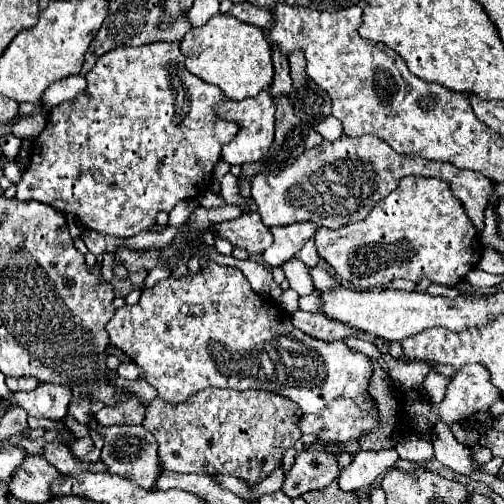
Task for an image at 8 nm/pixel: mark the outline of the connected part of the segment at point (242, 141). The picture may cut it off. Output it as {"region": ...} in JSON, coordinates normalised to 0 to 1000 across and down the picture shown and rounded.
{"region":[[[522,179],[506,192],[464,202],[456,198],[452,206],[437,210],[437,230],[444,230],[448,238],[468,238],[476,246],[476,262],[468,266],[468,274],[444,290],[440,298],[440,313],[456,325],[456,329],[480,329],[492,321],[512,321],[540,290],[546,264],[546,222],[548,210],[532,181]]]}

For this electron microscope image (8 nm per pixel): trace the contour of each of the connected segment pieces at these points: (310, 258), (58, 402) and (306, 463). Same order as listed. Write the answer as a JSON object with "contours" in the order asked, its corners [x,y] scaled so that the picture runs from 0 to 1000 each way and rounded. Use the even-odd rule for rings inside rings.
{"contours":[[[[611,476],[611,484],[603,484],[603,492],[587,504],[587,512],[591,516],[599,516],[607,528],[615,528],[615,532],[623,532],[623,528],[631,528],[631,520],[635,520],[635,508],[627,504],[627,492],[623,492],[623,476]]],[[[75,762],[63,778],[32,778],[24,790],[4,790],[4,798],[44,806],[60,825],[123,833],[131,825],[143,778],[135,766],[115,762]]],[[[603,893],[587,905],[587,917],[563,952],[560,976],[567,976],[575,988],[587,988],[599,984],[603,976],[647,968],[671,944],[675,944],[675,925],[663,901]]]]}

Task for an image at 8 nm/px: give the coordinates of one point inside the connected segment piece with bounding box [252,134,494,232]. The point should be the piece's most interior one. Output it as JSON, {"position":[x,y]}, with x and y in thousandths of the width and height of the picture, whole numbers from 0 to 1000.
{"position":[669,363]}

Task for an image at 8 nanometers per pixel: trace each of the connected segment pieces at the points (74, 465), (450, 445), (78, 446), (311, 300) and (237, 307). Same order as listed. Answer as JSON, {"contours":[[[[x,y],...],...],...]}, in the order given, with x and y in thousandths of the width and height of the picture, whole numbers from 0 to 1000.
{"contours":[[[[95,877],[87,885],[87,905],[107,921],[123,940],[159,940],[159,937],[214,937],[206,917],[159,917],[131,881]]],[[[869,841],[857,865],[857,881],[861,881],[861,901],[865,913],[889,929],[897,929],[909,940],[933,940],[937,937],[937,897],[929,885],[913,881],[901,861],[893,857],[889,845]]],[[[159,869],[159,873],[151,873],[151,881],[143,881],[139,889],[143,889],[143,897],[147,897],[155,909],[163,909],[167,901],[175,901],[175,897],[187,893],[187,881],[183,881],[179,869]]],[[[611,583],[603,591],[595,591],[595,615],[607,615],[607,619],[639,619],[643,603],[639,603],[639,591],[635,583]]],[[[417,520],[413,536],[397,536],[389,548],[373,544],[357,556],[325,552],[302,575],[286,575],[274,603],[234,611],[210,651],[218,683],[250,698],[282,730],[290,758],[302,762],[313,786],[333,802],[357,802],[389,778],[425,766],[548,778],[587,798],[603,821],[635,817],[671,786],[694,786],[714,810],[734,810],[718,790],[742,738],[734,714],[718,698],[694,694],[683,679],[643,679],[591,655],[575,639],[575,623],[504,579],[472,532]]]]}

